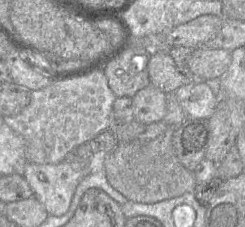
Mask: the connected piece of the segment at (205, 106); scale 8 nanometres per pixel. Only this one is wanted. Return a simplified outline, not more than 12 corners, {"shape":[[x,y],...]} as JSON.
{"shape":[[204,80],[174,93],[186,116],[209,119],[220,100]]}

